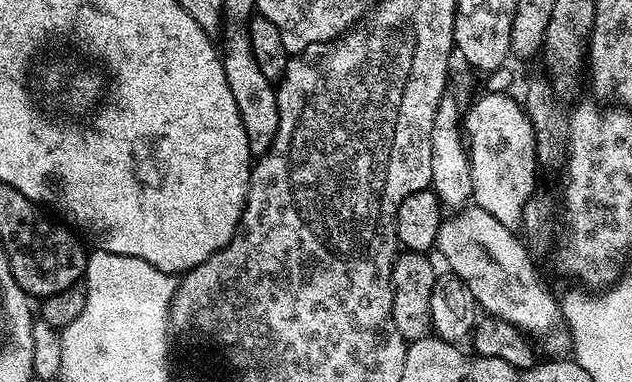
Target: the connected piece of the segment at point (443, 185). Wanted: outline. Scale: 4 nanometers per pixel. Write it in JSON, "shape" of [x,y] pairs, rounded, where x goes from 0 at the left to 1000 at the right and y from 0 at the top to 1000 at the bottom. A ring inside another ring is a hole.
{"shape":[[[717,202],[706,223],[706,236],[693,270],[685,309],[682,374],[682,495],[693,513],[701,547],[726,550],[739,542],[748,521],[745,440],[742,401],[734,385],[731,322],[747,249],[739,215],[731,204]],[[731,353],[731,361],[728,356]]]}

